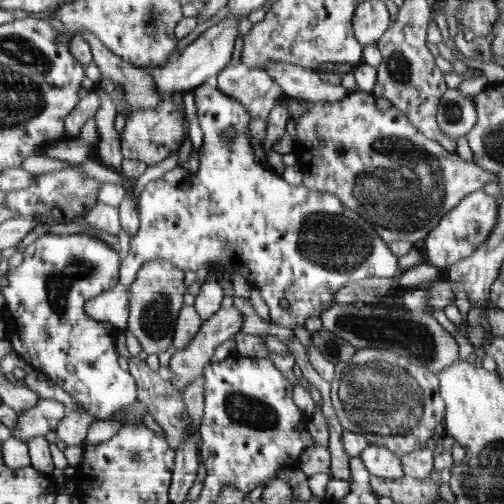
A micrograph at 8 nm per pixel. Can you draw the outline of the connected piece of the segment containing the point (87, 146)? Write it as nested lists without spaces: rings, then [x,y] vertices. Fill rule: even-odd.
[[[90,118],[84,124],[81,134],[67,141],[50,144],[50,148],[44,148],[40,154],[68,165],[80,165],[94,155],[97,141],[97,125],[95,119]]]

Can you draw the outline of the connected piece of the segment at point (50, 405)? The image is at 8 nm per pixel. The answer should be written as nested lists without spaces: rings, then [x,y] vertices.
[[[40,399],[38,404],[28,408],[26,412],[18,413],[16,427],[12,437],[28,442],[28,439],[48,432],[56,431],[58,423],[66,416],[68,408],[54,399]]]

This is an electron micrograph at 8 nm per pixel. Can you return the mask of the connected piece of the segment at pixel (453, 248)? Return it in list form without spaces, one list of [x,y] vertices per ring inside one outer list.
[[[476,191],[461,200],[424,239],[423,252],[427,263],[439,269],[448,269],[460,260],[468,258],[489,240],[499,222],[500,204],[485,191]]]

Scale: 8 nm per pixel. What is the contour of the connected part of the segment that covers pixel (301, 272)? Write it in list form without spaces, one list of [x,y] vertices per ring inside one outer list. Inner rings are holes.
[[[214,78],[193,92],[198,121],[204,133],[204,143],[199,149],[199,168],[193,178],[179,186],[164,178],[146,184],[137,204],[139,228],[129,240],[130,249],[122,263],[121,282],[110,292],[103,293],[102,298],[89,300],[86,306],[89,316],[125,330],[129,317],[130,284],[134,283],[145,262],[156,258],[172,261],[184,272],[216,268],[244,278],[259,290],[269,307],[272,322],[292,330],[305,326],[310,317],[319,317],[330,310],[338,289],[366,278],[394,278],[400,274],[398,256],[389,243],[377,234],[366,218],[346,207],[341,197],[308,188],[302,182],[298,186],[290,186],[286,179],[274,174],[272,168],[264,168],[256,162],[256,150],[249,136],[251,117],[236,100],[217,88]],[[228,127],[236,129],[236,138],[227,142],[221,133]],[[282,298],[289,301],[290,309],[280,305]]]

